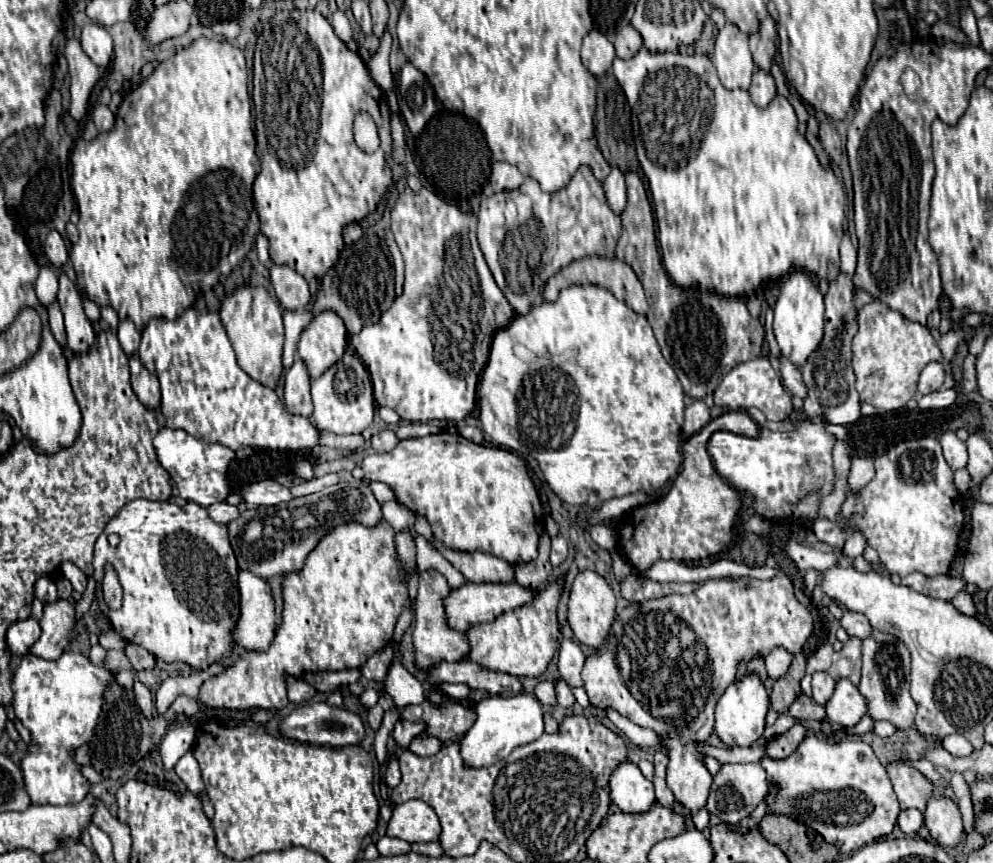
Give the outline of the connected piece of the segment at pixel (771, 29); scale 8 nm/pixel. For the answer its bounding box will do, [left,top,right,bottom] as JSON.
[750,17,776,71]

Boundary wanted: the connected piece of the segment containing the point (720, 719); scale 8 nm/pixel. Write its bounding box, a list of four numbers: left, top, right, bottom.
[714,675,770,747]

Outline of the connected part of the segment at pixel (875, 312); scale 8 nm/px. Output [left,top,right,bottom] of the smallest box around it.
[852,301,942,411]

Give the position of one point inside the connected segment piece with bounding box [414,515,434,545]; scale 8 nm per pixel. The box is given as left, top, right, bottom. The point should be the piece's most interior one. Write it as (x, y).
(422, 527)

